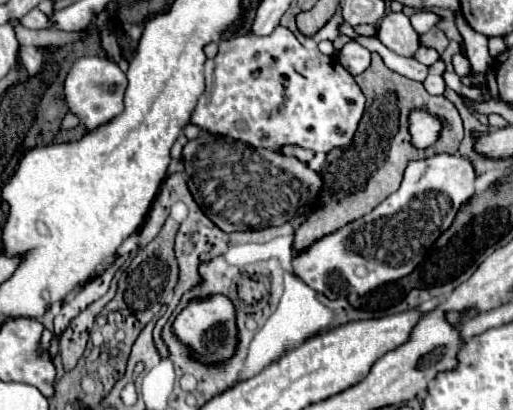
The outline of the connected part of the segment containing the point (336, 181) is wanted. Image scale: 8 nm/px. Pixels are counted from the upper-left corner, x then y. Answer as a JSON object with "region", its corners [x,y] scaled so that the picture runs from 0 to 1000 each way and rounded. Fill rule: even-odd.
{"region":[[[727,129],[723,159],[704,183],[696,183],[692,198],[715,237],[704,305],[684,344],[684,359],[653,363],[637,378],[634,407],[626,412],[626,432],[630,432],[630,466],[626,466],[626,495],[622,495],[626,515],[614,510],[602,524],[598,544],[591,544],[575,563],[579,612],[602,602],[610,588],[618,588],[618,578],[630,578],[634,568],[649,568],[661,554],[708,529],[727,505],[735,505],[747,485],[770,471],[782,446],[786,417],[801,388],[828,388],[852,373],[891,373],[891,359],[903,339],[903,300],[887,256],[864,232],[856,237],[836,232],[825,202],[801,198],[762,173],[747,154],[739,129]],[[813,266],[856,285],[864,300],[856,320],[856,339],[832,363],[813,363],[801,349],[797,280],[801,271],[813,271]]]}

